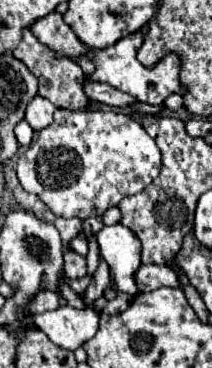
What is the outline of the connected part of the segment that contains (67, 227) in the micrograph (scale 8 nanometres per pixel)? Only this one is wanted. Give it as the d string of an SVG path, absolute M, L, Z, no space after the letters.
M57 217L53 223L63 239L63 249L69 251L69 239L77 237L77 229L81 229L81 219L65 219L65 217Z

